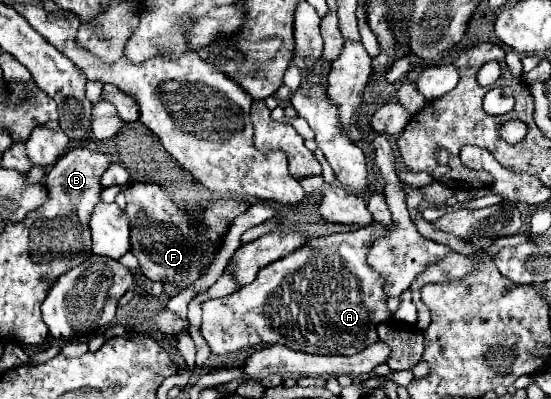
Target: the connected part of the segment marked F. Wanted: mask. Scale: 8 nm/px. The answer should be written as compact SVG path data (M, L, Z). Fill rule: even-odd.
M134 182L124 190L124 196L128 200L124 214L132 222L130 252L134 252L134 256L138 258L142 274L154 282L172 280L182 288L190 286L194 280L200 278L200 274L204 274L208 264L218 254L220 238L228 232L232 220L248 210L246 204L234 200L218 200L204 210L202 228L196 230L196 226L188 220L186 212L176 208L174 202L162 192L158 184Z

